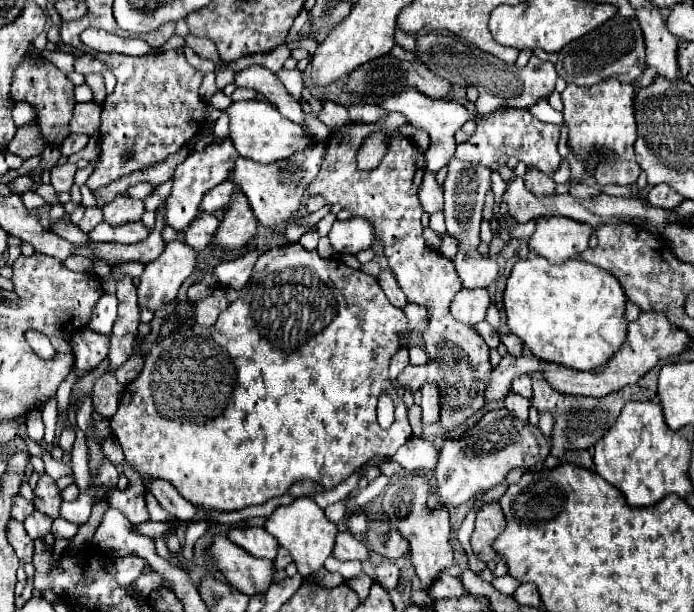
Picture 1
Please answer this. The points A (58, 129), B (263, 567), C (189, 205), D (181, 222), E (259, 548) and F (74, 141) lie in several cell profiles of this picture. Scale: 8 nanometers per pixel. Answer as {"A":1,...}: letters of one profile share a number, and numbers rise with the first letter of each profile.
{"A":1,"B":2,"C":3,"D":3,"E":4,"F":5}

